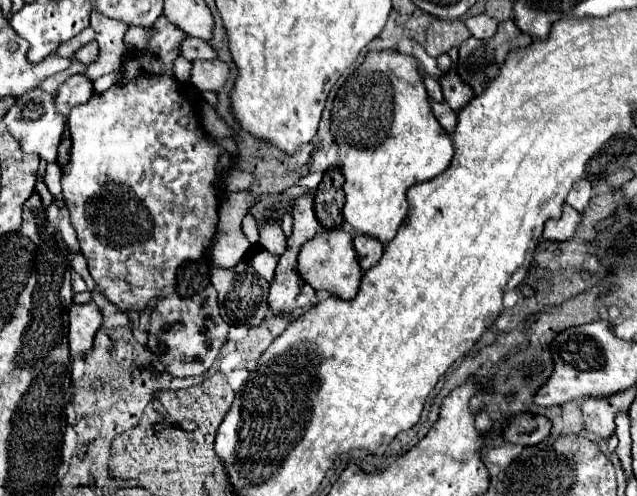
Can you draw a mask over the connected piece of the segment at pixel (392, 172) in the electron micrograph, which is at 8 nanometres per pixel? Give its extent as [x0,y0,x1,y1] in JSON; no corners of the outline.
[330,51,454,243]

